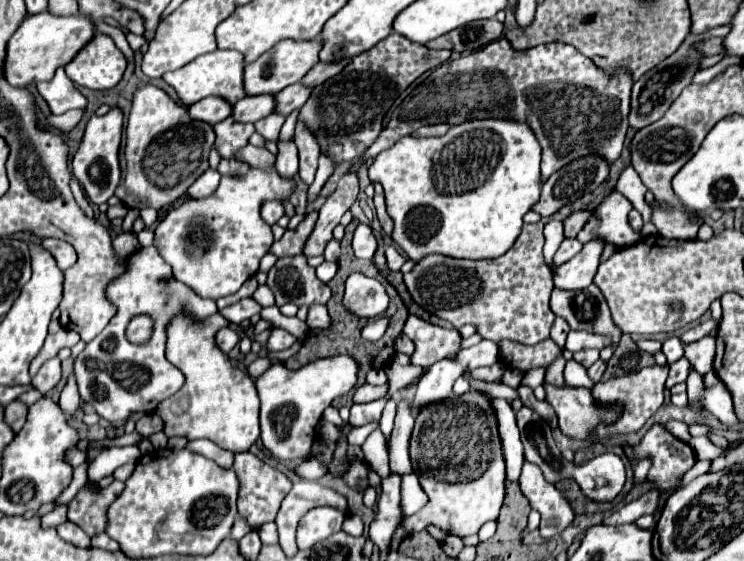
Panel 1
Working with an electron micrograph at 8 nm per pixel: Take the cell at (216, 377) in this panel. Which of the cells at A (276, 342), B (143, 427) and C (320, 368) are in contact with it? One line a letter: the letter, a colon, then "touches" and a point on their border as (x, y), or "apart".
A: apart
B: touches (161, 419)
C: touches (258, 409)

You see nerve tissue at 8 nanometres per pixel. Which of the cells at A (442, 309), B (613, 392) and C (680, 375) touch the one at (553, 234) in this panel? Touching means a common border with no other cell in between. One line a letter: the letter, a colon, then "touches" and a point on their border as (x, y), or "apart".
A: touches (542, 247)
B: apart
C: apart

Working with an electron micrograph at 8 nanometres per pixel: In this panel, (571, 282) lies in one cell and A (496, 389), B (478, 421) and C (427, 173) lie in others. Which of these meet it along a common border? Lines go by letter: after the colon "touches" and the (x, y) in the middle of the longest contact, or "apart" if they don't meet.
A: apart
B: apart
C: apart

